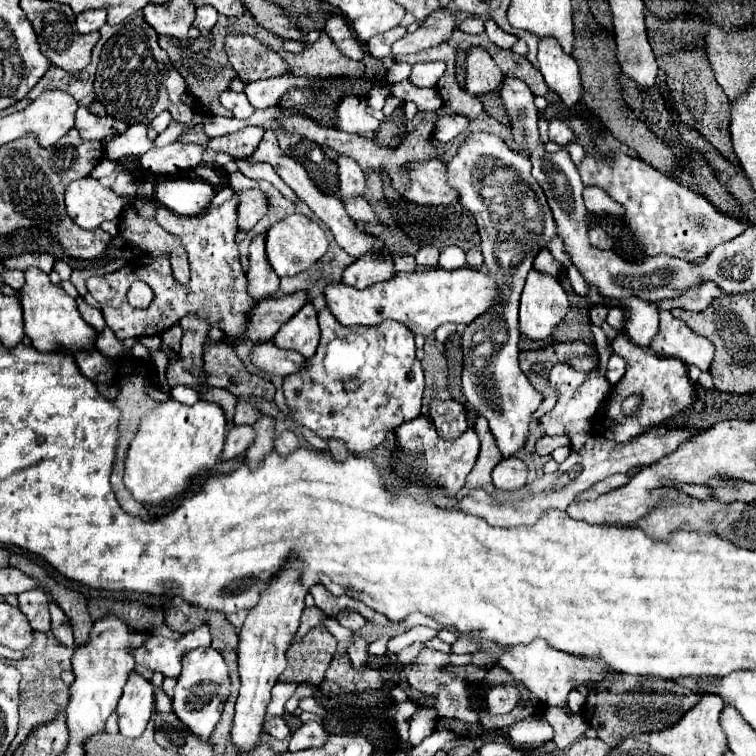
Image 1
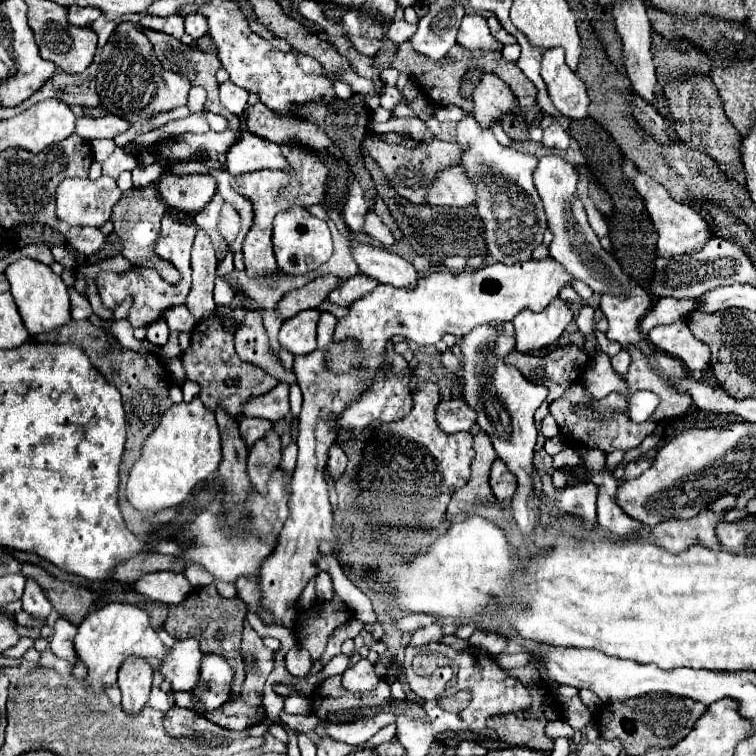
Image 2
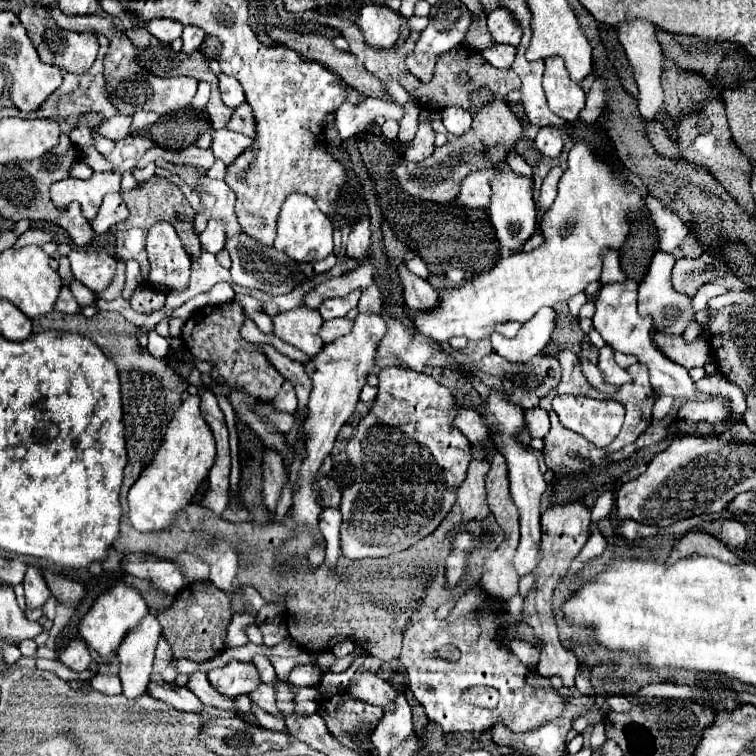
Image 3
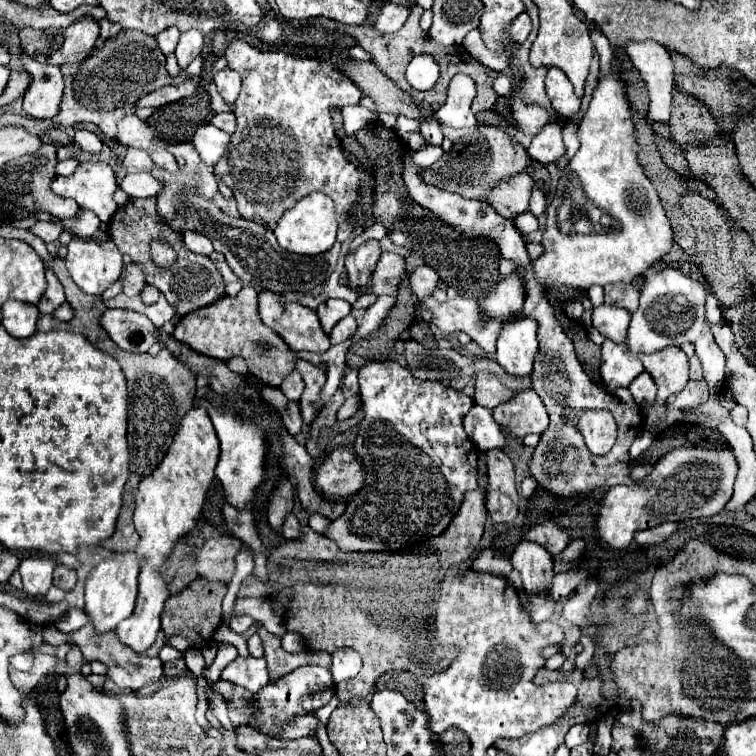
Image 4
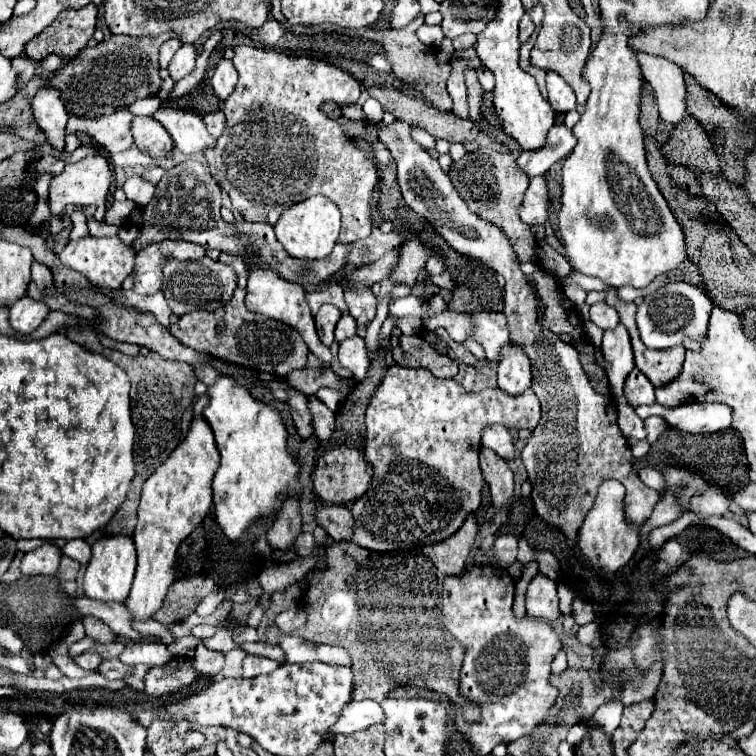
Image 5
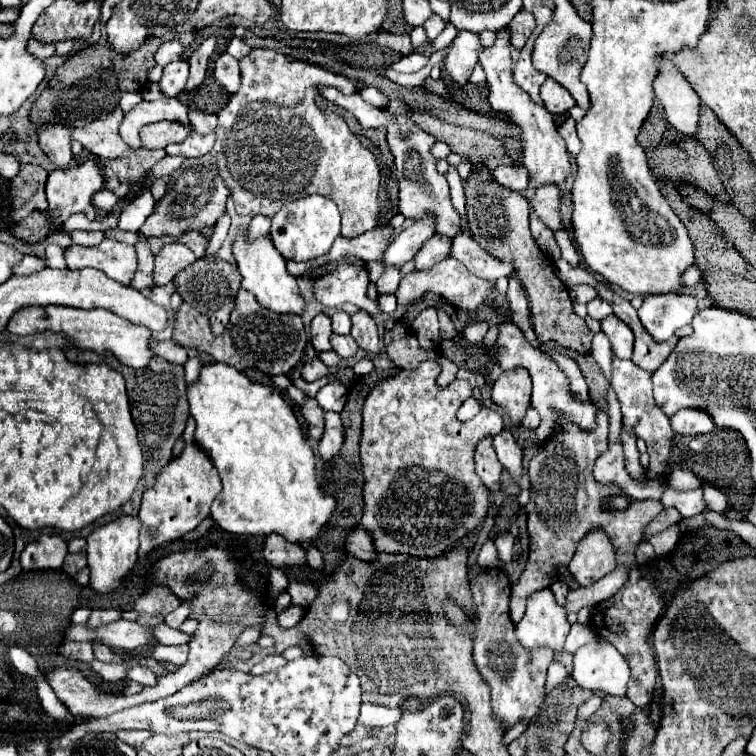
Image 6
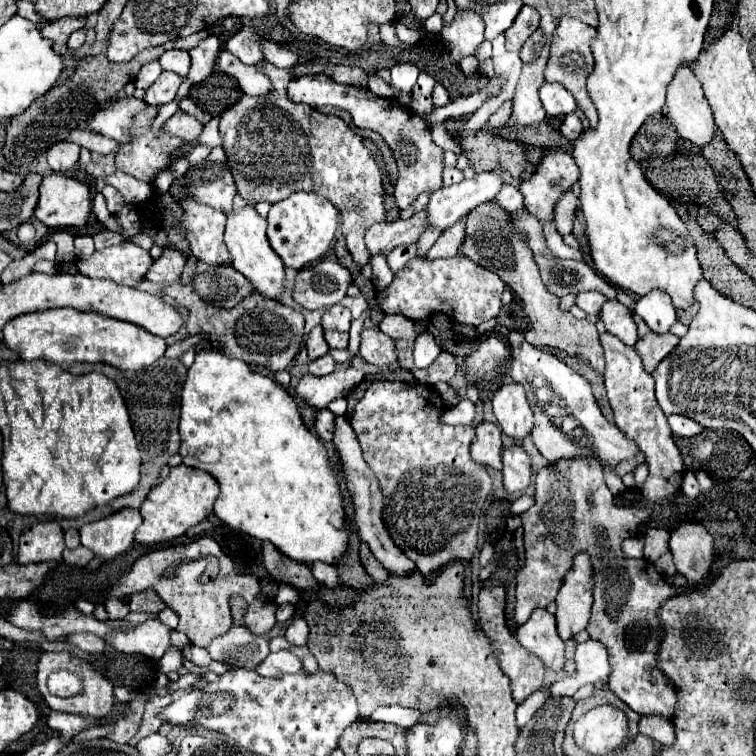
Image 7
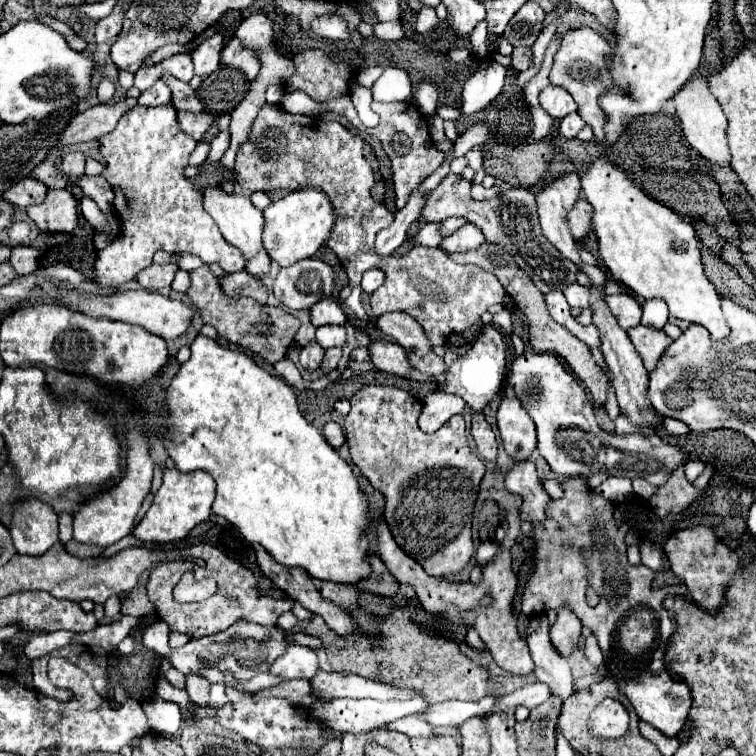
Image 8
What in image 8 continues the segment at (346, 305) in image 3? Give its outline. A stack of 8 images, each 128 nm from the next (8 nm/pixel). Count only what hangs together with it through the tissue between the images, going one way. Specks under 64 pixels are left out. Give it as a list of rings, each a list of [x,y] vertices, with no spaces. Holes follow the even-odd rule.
[[[312,342],[308,346],[302,348],[300,352],[300,364],[302,368],[306,370],[318,370],[320,368],[320,362],[322,362],[322,356],[324,356],[324,348],[318,344],[318,342]]]

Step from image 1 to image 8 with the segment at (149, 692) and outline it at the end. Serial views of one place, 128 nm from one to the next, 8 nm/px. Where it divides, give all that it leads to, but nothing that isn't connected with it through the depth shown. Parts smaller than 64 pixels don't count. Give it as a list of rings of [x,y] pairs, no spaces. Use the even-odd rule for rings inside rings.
[[[176,468],[164,470],[162,486],[154,494],[150,510],[146,512],[146,516],[134,528],[132,534],[140,538],[142,542],[156,542],[156,544],[168,544],[174,540],[182,540],[188,536],[188,532],[194,526],[208,520],[210,508],[214,502],[214,494],[216,494],[216,484],[212,476],[204,470],[196,470],[192,474],[182,474]]]

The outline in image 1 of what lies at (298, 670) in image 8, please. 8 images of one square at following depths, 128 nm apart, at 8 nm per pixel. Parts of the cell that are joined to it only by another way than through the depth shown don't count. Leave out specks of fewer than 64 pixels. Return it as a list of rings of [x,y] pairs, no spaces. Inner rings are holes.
[[[196,648],[188,652],[182,660],[182,676],[178,678],[176,684],[176,694],[172,698],[174,712],[178,718],[200,738],[210,738],[216,722],[220,720],[224,702],[230,694],[230,676],[228,676],[228,666],[220,652],[214,648]]]

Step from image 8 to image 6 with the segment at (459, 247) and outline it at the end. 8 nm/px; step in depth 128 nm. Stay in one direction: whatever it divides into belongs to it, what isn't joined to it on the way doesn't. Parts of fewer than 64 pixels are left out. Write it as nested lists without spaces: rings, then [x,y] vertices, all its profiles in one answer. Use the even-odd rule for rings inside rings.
[[[432,236],[416,254],[416,270],[428,270],[434,264],[438,264],[440,260],[450,256],[450,248],[452,248],[452,240],[448,240],[446,236]]]

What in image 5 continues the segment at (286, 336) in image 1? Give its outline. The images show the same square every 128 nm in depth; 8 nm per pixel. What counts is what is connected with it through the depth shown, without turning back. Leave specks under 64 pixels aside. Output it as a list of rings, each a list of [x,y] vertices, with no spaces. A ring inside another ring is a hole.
[[[256,268],[250,272],[248,276],[248,294],[246,294],[246,304],[252,312],[258,312],[258,314],[264,314],[268,318],[274,318],[274,320],[280,320],[292,328],[296,328],[304,342],[308,344],[310,352],[320,358],[324,364],[330,364],[332,360],[332,354],[330,354],[330,348],[324,346],[320,340],[318,340],[318,334],[316,334],[316,328],[314,328],[314,318],[310,314],[310,306],[304,298],[304,288],[300,288],[300,284],[292,284],[288,280],[284,280],[280,276],[280,272],[276,272],[274,268]]]

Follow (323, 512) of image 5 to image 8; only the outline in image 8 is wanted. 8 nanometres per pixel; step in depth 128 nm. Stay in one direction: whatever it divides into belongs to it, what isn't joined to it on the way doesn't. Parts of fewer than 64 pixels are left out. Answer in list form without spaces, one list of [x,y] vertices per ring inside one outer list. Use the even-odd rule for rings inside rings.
[[[368,556],[368,562],[372,566],[372,574],[368,580],[356,584],[356,588],[360,592],[370,592],[370,594],[380,594],[380,596],[396,596],[398,594],[398,582],[394,580],[394,576],[388,572],[388,568],[384,566],[384,562],[378,556]]]

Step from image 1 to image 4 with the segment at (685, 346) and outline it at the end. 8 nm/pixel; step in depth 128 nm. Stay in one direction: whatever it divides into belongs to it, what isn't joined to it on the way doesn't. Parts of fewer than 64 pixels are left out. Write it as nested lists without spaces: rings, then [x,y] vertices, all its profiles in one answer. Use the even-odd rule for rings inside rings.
[[[668,346],[656,354],[640,356],[644,370],[656,382],[656,404],[665,404],[670,394],[678,394],[688,382],[688,356],[678,346]]]

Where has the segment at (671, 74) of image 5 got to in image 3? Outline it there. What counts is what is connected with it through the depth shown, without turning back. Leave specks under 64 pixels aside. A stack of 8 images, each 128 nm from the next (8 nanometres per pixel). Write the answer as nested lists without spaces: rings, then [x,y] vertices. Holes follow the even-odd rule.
[[[636,20],[634,24],[622,24],[618,28],[618,38],[620,44],[626,50],[626,56],[630,60],[630,66],[634,68],[634,78],[640,88],[640,100],[638,100],[638,110],[646,120],[654,120],[656,114],[664,108],[664,94],[662,94],[662,48],[656,40],[656,28],[644,20]]]

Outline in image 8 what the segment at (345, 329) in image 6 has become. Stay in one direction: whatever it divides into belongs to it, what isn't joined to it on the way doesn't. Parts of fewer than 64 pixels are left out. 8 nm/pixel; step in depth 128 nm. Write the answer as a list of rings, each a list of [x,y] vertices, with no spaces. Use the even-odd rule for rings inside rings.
[[[324,298],[320,302],[316,302],[310,308],[310,322],[314,326],[326,326],[326,324],[346,324],[346,316],[342,312],[342,308],[332,300],[332,298]]]

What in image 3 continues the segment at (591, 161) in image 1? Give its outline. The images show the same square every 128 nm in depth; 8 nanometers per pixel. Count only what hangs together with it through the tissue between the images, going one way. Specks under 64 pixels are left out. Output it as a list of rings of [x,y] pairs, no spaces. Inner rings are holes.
[[[648,196],[648,208],[650,208],[650,214],[652,214],[652,220],[658,228],[658,240],[660,240],[660,248],[664,252],[672,252],[674,248],[678,248],[686,236],[690,234],[688,226],[684,224],[684,220],[680,220],[672,210],[664,208],[664,204],[654,198],[654,196]]]

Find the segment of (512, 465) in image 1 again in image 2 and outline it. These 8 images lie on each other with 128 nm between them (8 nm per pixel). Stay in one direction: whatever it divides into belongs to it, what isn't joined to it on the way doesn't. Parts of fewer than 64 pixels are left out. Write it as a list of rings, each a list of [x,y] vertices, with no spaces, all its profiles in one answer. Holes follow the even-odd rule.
[[[496,458],[494,464],[492,464],[490,488],[492,488],[494,496],[496,496],[496,500],[498,500],[504,508],[508,508],[508,504],[510,504],[510,500],[512,500],[512,494],[514,494],[514,490],[516,490],[516,478],[514,478],[514,474],[506,468],[506,464],[504,464],[500,458]]]

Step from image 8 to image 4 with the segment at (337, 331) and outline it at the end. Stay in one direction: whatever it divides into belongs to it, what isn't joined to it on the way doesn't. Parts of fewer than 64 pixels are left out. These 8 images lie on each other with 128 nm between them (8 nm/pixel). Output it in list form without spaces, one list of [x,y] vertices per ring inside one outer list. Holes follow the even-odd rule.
[[[366,362],[364,366],[358,368],[358,382],[360,382],[360,396],[362,396],[362,404],[364,404],[362,406],[364,408],[364,420],[360,424],[360,432],[358,432],[358,438],[354,442],[354,448],[356,448],[356,454],[362,458],[362,464],[366,468],[366,482],[364,482],[364,488],[346,502],[344,516],[340,516],[336,522],[332,522],[328,526],[328,530],[324,532],[324,536],[334,540],[338,544],[338,548],[344,552],[392,552],[392,550],[402,550],[402,548],[420,544],[428,538],[440,536],[448,528],[448,524],[452,522],[456,512],[460,510],[464,494],[478,488],[478,448],[472,444],[472,440],[468,440],[464,426],[462,426],[462,420],[468,414],[468,410],[472,408],[474,400],[470,396],[466,396],[464,392],[458,392],[452,386],[446,386],[442,382],[418,380],[410,374],[410,370],[402,368],[402,365],[396,364],[396,362]],[[526,388],[524,392],[518,392],[512,400],[496,406],[492,415],[499,425],[520,438],[526,434],[540,436],[544,428],[548,428],[546,408],[532,388]]]

